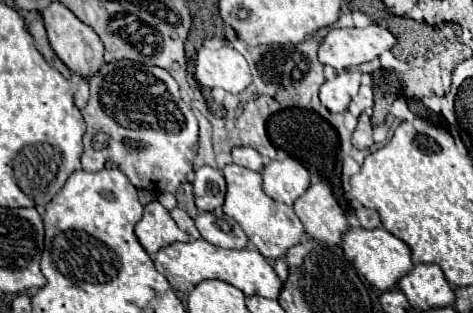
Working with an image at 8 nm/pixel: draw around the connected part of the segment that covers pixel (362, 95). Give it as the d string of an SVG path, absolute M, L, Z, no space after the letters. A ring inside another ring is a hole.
M362 85L358 94L351 100L349 111L354 114L357 107L363 107L363 113L369 113L372 105L374 105L373 88L371 86Z

